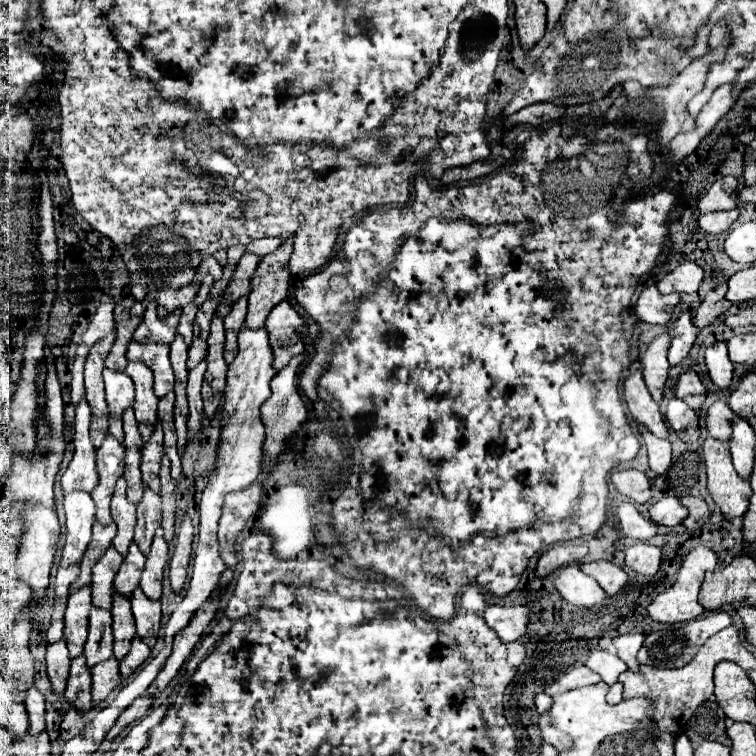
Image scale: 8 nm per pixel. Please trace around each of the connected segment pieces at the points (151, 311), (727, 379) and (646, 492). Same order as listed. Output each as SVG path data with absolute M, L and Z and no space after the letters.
M150 302L144 312L144 320L140 322L140 326L134 332L134 340L170 344L176 334L178 318L180 318L180 310L174 310L166 318L160 318L156 312L156 302Z
M716 342L706 348L706 368L712 382L718 388L728 388L732 384L732 362L728 358L728 350L724 342Z
M624 468L624 470L616 470L612 474L612 484L616 486L616 490L624 496L628 496L630 500L644 504L650 500L650 480L644 472L634 470L634 468Z

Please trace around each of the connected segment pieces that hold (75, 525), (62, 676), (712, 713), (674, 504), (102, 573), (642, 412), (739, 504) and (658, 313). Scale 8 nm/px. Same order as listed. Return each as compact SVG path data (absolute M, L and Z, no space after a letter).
M72 490L64 496L66 510L66 544L62 550L62 566L82 560L90 542L94 522L94 500L88 492Z
M64 638L54 642L54 644L48 644L46 666L48 666L48 678L52 682L54 692L62 694L66 688L68 672L70 672L70 656L68 656L68 648L66 648Z
M708 700L702 706L696 708L692 718L686 724L686 736L692 740L692 744L700 744L704 740L716 740L726 746L730 746L730 738L726 736L726 716L722 708Z
M668 496L668 498L662 498L662 500L654 502L648 508L648 514L656 524L676 526L688 516L688 510L680 504L680 500L676 496Z
M110 546L92 568L92 604L98 608L112 608L112 582L122 564L122 554Z
M632 370L632 374L624 380L624 400L636 422L644 424L652 434L660 438L668 438L666 422L660 416L660 408L652 400L640 370Z
M706 438L702 444L704 464L708 474L708 490L726 518L744 516L752 496L750 482L740 478L734 470L728 442Z
M654 284L646 286L636 302L636 316L648 324L668 324L672 316L672 308L678 304L680 294L660 294Z

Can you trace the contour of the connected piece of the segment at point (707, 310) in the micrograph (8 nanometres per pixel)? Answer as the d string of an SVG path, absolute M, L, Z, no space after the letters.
M720 284L718 288L714 288L712 292L706 294L704 302L698 306L696 314L694 314L694 324L698 328L712 324L718 316L722 316L732 304L726 300L726 284Z

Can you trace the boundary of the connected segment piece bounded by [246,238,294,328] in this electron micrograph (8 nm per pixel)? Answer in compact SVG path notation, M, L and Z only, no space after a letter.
M294 238L284 240L282 248L264 256L252 278L252 292L248 296L248 316L246 326L258 328L266 322L268 312L288 296L290 270L288 260L292 254Z

